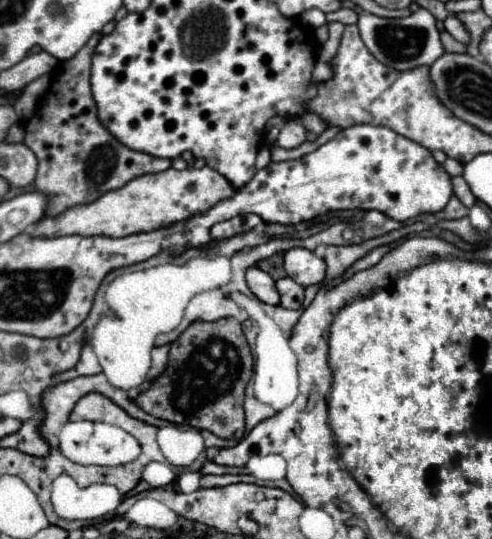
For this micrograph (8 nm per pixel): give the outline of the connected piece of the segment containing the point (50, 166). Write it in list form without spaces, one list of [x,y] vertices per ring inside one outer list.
[[[92,35],[88,39],[88,43],[70,59],[70,61],[62,61],[54,73],[52,73],[52,85],[50,91],[44,95],[44,99],[40,101],[36,113],[24,121],[24,145],[28,145],[34,155],[38,157],[38,175],[36,175],[36,191],[46,193],[48,199],[48,211],[46,215],[60,215],[62,211],[66,211],[68,207],[74,207],[76,203],[86,203],[86,201],[94,201],[100,195],[108,193],[110,189],[120,189],[124,187],[130,179],[146,175],[146,173],[158,173],[164,171],[172,165],[170,159],[160,159],[142,151],[132,151],[126,145],[122,145],[98,119],[98,111],[96,111],[96,101],[92,99],[92,89],[90,89],[90,67],[92,67],[92,53],[98,45],[102,35]]]

